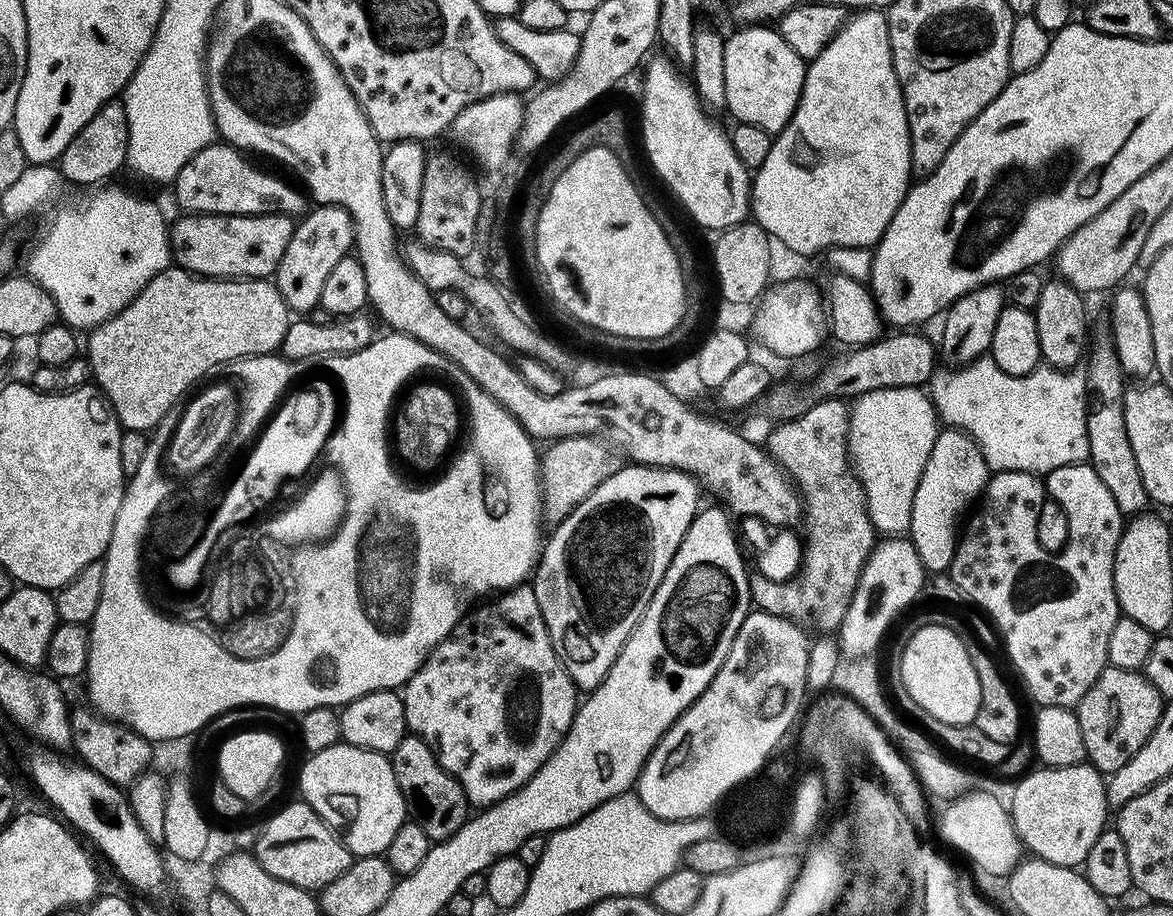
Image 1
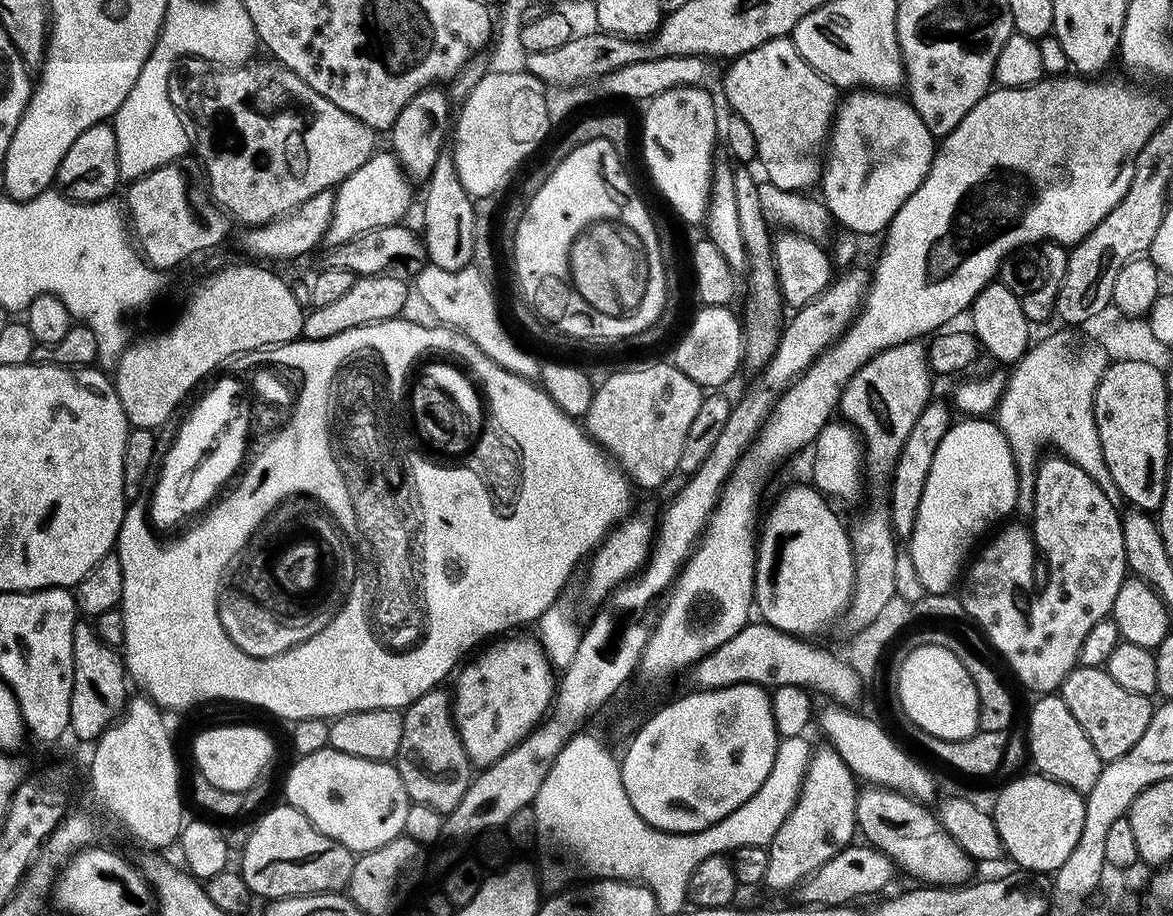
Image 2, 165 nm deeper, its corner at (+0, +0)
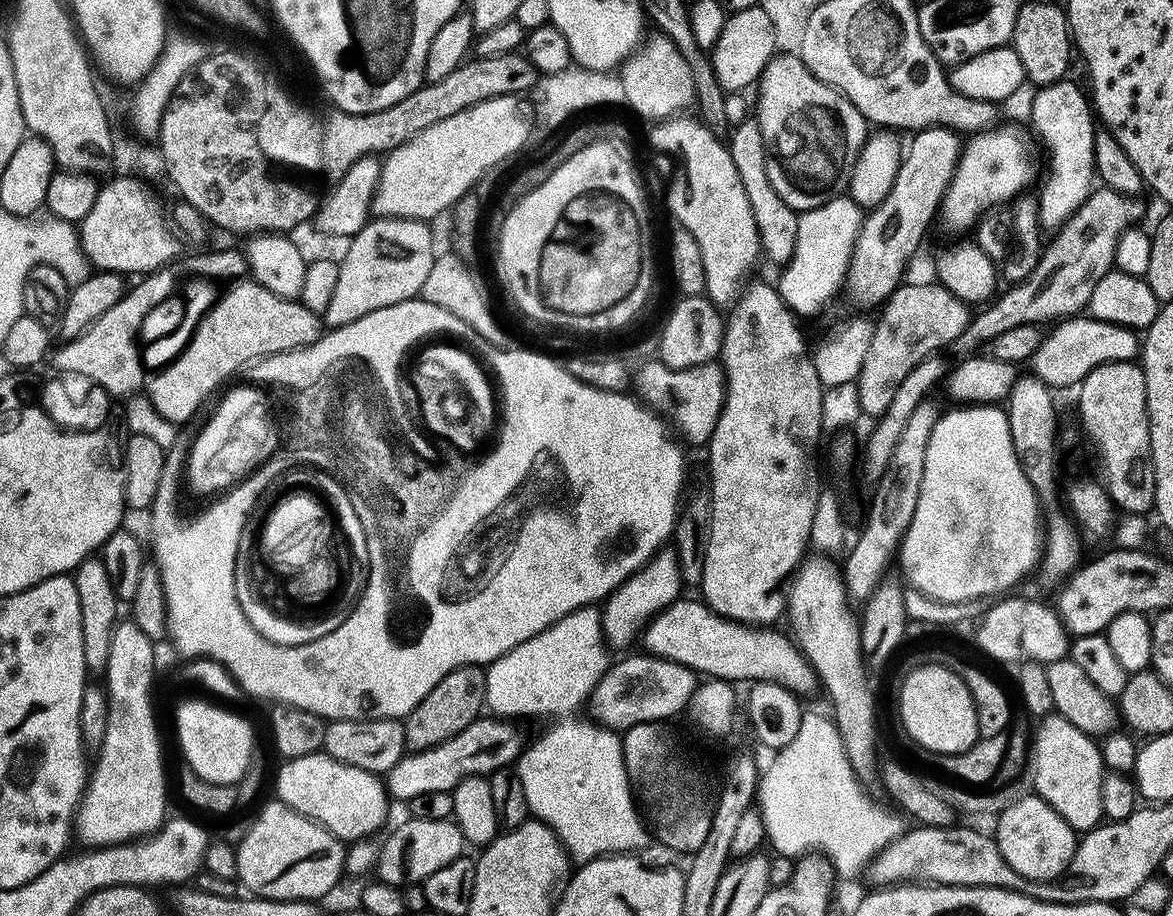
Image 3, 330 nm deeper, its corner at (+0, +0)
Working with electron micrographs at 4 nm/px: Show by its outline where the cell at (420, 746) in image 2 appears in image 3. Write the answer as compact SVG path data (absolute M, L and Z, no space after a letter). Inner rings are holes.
M467 664L464 668L456 668L450 674L446 674L446 678L442 678L442 682L438 682L438 686L434 686L434 690L430 690L430 694L426 694L426 698L422 698L422 702L418 702L418 706L414 706L414 710L410 710L410 714L403 717L407 751L421 752L454 738L454 734L466 730L466 726L470 726L470 722L474 722L481 715L485 704L486 672L481 665Z

